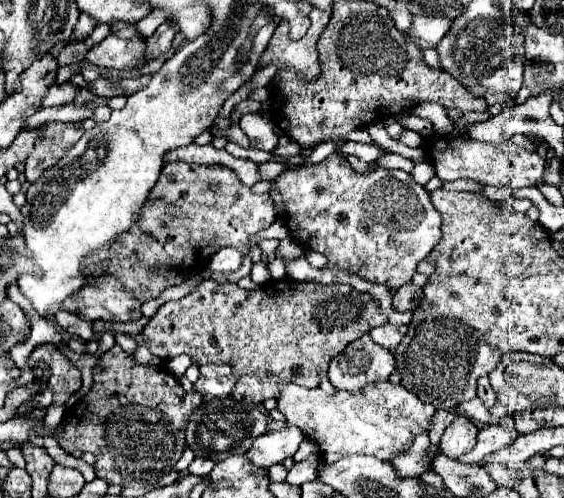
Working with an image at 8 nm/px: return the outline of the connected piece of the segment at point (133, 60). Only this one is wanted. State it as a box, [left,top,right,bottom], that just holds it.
[86,35,144,71]

